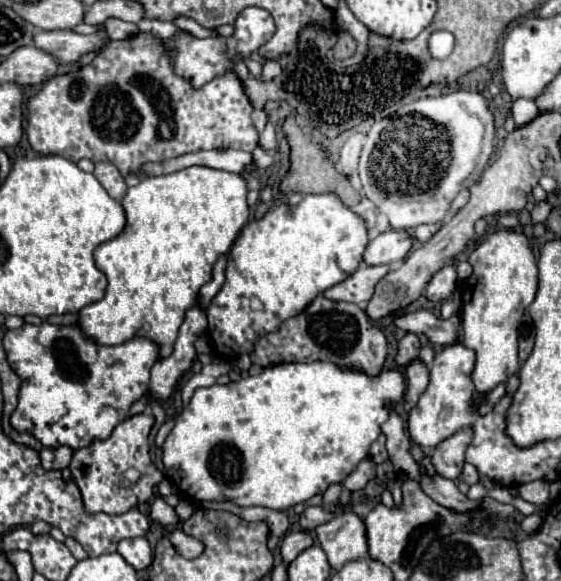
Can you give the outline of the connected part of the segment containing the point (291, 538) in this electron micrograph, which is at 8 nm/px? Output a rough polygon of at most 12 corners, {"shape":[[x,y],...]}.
{"shape":[[288,532],[280,546],[284,562],[292,562],[314,538]]}

